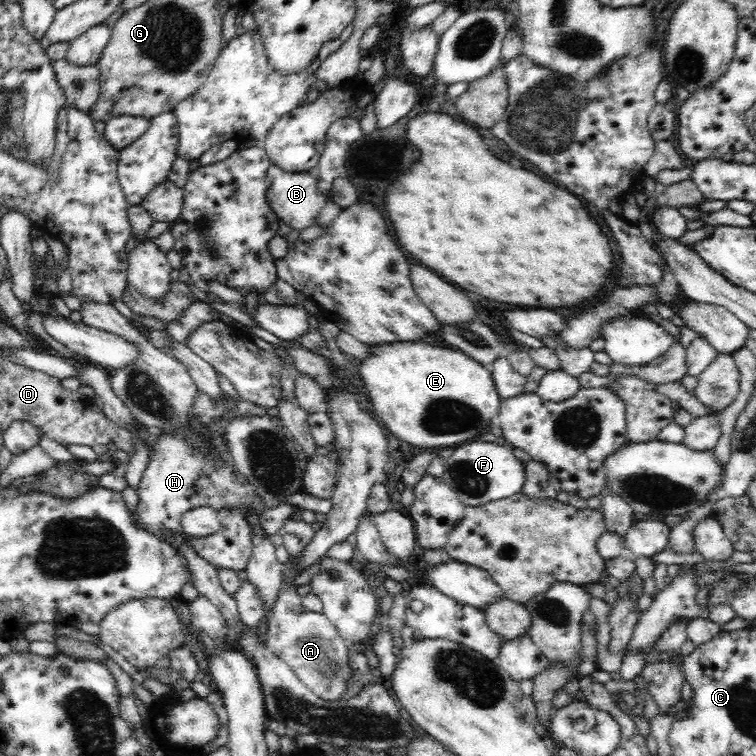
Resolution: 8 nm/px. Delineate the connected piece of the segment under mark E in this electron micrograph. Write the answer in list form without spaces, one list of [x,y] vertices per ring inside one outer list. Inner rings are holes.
[[[428,340],[370,344],[368,349],[370,354],[360,359],[357,369],[364,394],[368,397],[373,413],[402,442],[420,448],[455,448],[475,441],[475,438],[489,432],[493,423],[496,423],[501,399],[494,389],[490,371],[466,353]]]

